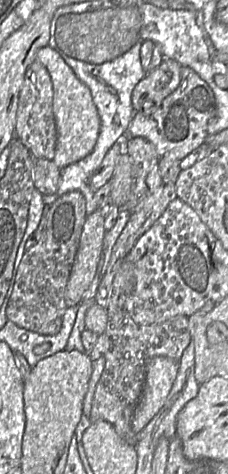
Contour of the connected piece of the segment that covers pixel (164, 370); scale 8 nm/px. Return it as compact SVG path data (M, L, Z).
M157 356L145 365L142 395L131 421L133 432L138 435L165 404L178 372L178 362Z

